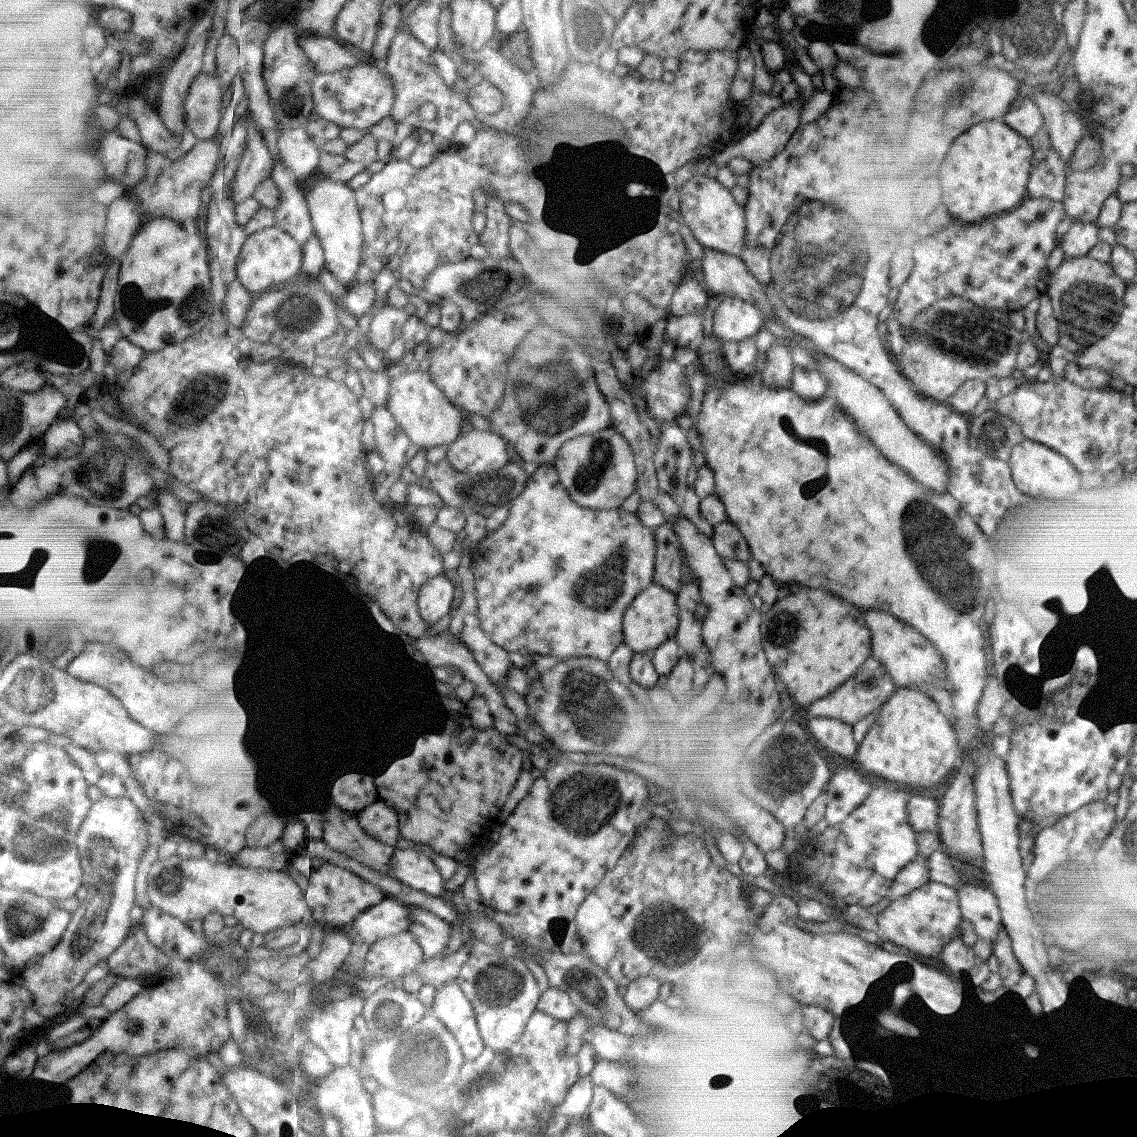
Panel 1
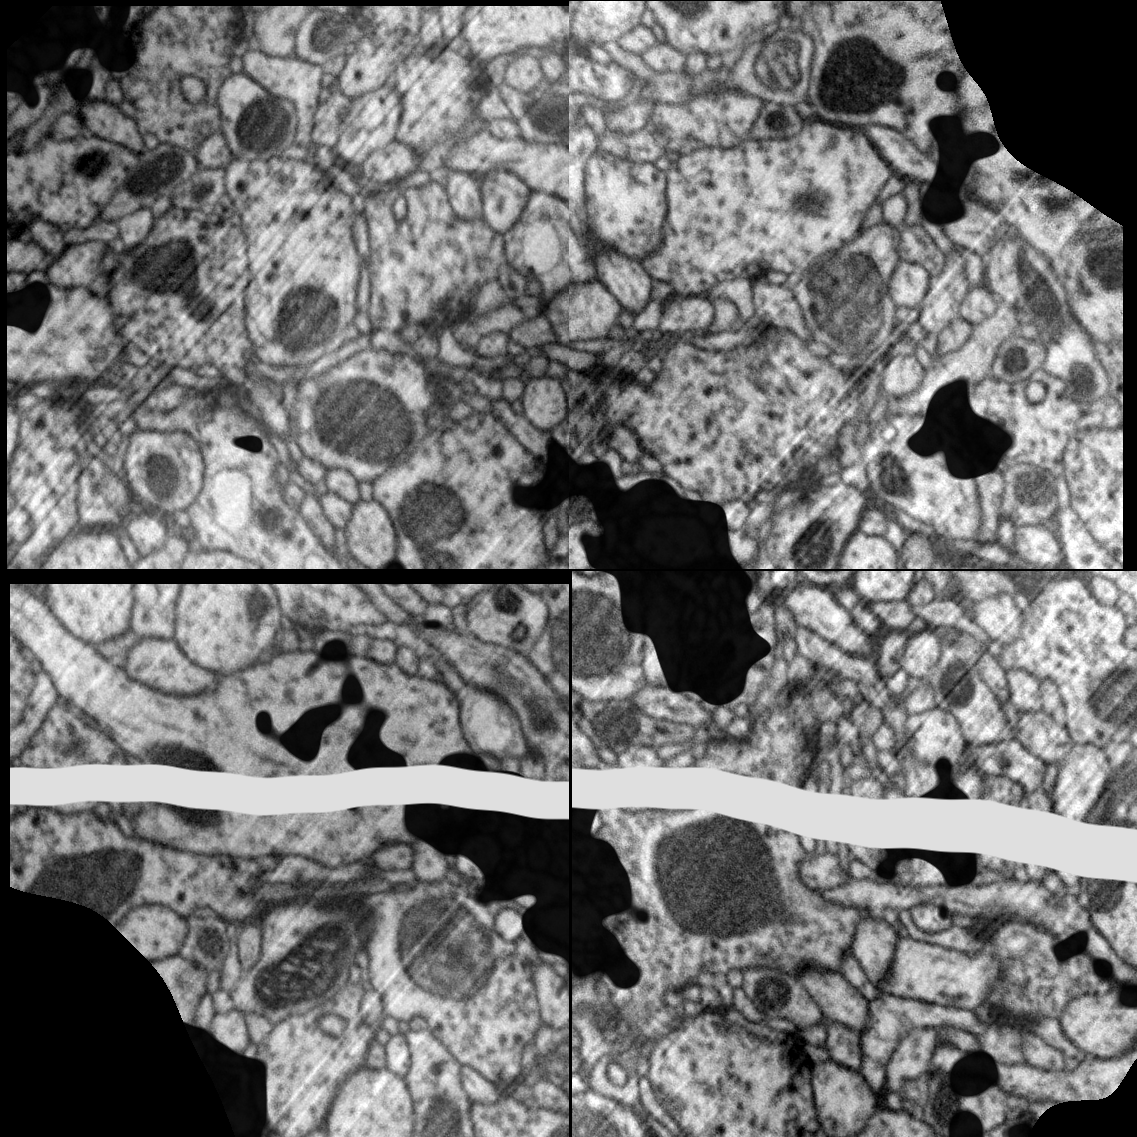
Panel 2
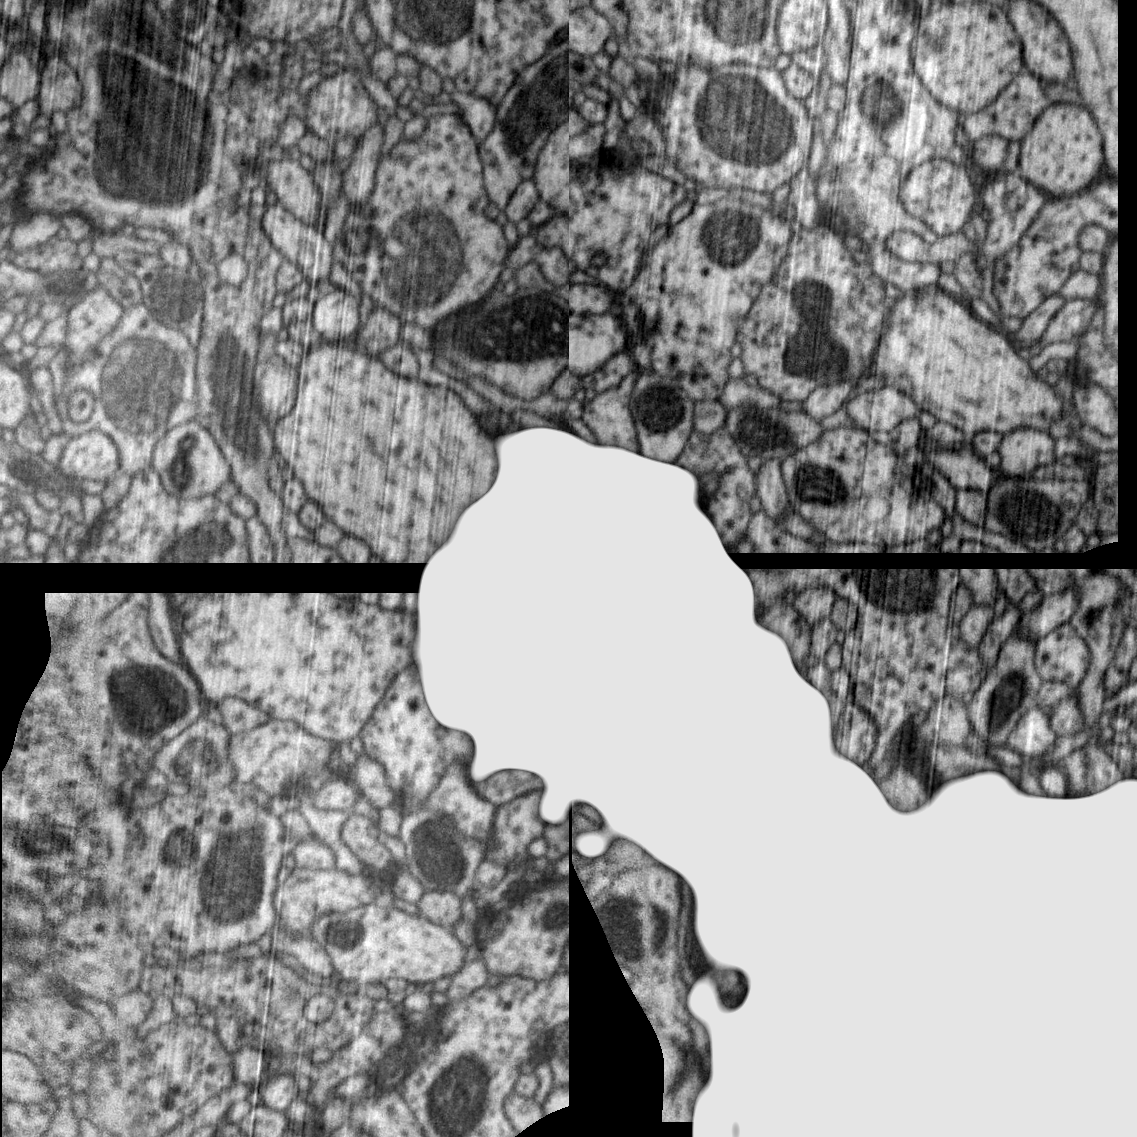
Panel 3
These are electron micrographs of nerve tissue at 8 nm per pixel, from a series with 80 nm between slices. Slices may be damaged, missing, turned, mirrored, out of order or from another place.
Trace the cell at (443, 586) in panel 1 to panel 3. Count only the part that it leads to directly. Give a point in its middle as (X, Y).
(584, 32)

